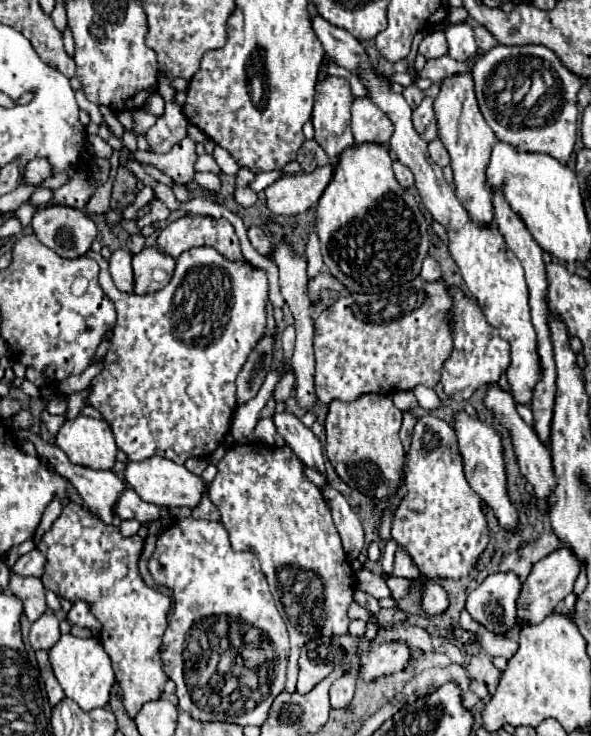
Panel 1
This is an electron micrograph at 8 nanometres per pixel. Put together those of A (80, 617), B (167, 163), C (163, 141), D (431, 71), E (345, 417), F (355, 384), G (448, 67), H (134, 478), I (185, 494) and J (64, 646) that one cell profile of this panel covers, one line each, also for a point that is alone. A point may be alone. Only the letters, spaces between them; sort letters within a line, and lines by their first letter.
A
B
C
D G
E
F
H I
J

